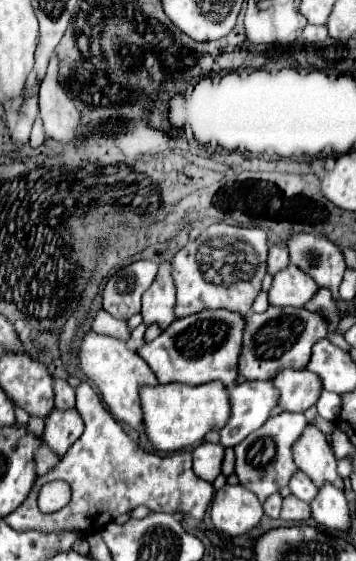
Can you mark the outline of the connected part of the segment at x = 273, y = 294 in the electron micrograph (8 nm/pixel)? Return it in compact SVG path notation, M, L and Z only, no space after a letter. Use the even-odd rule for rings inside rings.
M290 265L286 267L286 271L280 271L274 277L268 297L270 305L276 307L304 307L318 293L318 289L320 287L314 279L310 279L310 275Z

